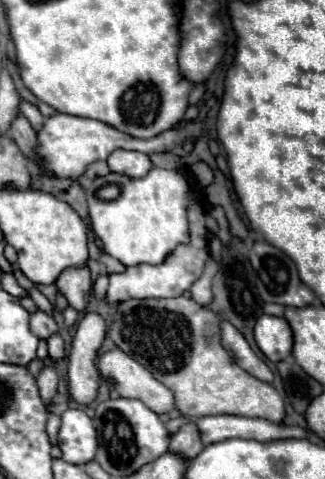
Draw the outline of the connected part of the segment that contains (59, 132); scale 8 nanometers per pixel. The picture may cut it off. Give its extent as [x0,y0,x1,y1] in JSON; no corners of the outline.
[36,113,206,179]

